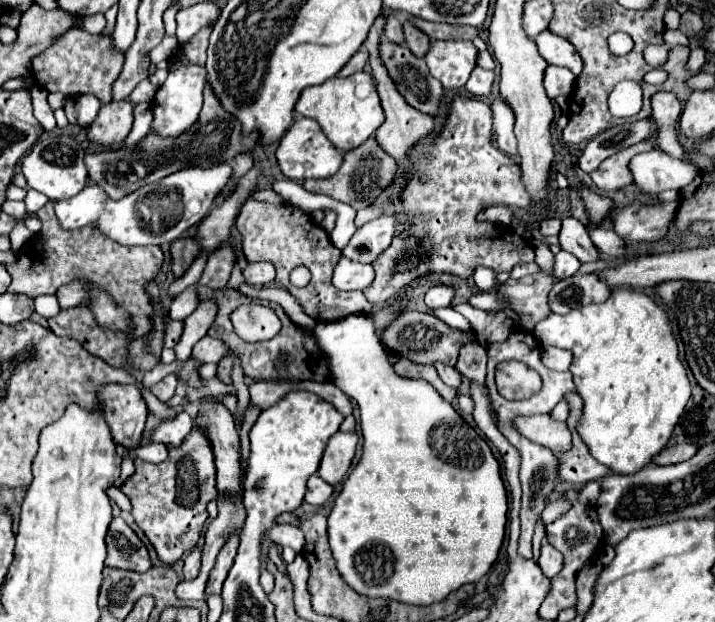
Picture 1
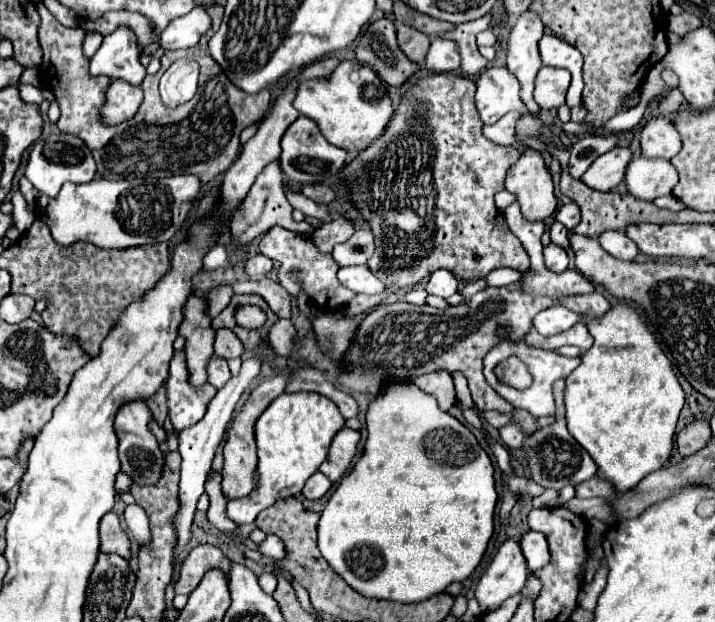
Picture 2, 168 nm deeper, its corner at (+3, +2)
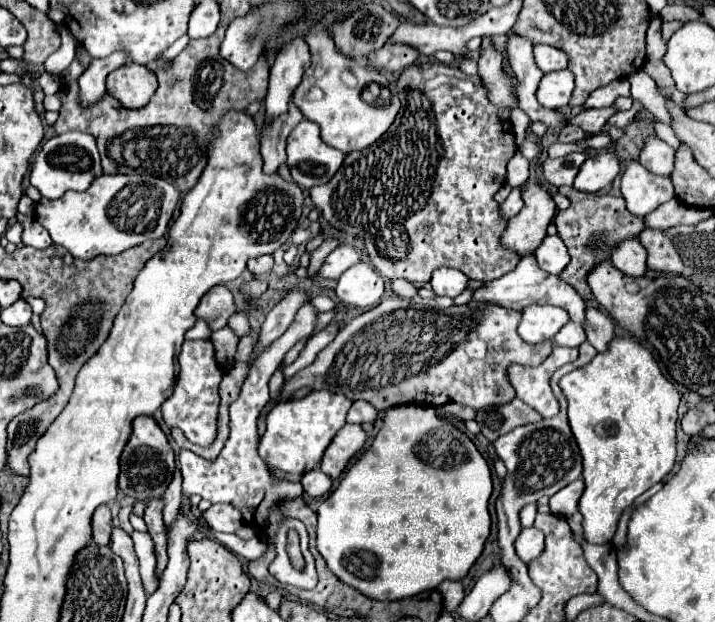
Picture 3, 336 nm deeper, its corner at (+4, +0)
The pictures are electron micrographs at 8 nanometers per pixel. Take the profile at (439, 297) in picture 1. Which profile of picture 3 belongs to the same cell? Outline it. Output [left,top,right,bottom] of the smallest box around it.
[431,268,469,298]

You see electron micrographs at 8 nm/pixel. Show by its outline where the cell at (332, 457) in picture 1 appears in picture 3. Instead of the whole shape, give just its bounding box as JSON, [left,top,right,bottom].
[321,424,367,480]

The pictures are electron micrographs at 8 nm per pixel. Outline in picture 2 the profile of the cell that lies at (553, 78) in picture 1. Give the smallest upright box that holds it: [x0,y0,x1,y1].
[534,66,570,108]

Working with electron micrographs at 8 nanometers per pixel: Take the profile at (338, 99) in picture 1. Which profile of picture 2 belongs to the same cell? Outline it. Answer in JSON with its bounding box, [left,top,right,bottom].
[294,60,392,156]

